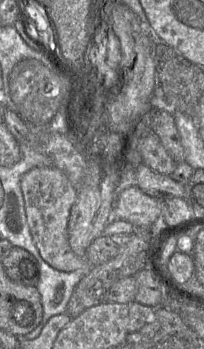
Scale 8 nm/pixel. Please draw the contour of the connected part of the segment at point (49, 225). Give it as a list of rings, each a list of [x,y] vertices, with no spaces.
[[[36,167],[21,178],[27,222],[35,245],[42,258],[54,269],[71,272],[93,267],[86,257],[76,255],[69,245],[68,222],[77,190],[67,176],[55,167]]]

